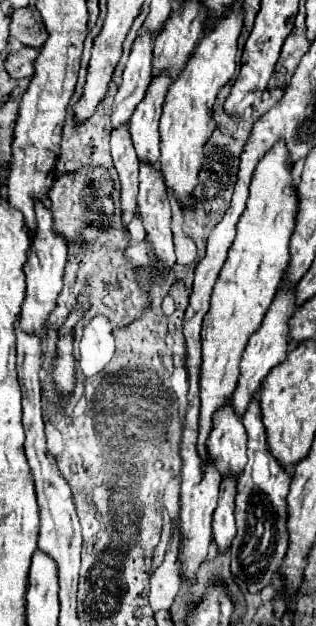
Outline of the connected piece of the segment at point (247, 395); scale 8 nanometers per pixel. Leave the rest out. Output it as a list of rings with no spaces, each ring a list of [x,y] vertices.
[[[293,288],[281,290],[281,292],[275,296],[275,300],[273,300],[269,312],[265,314],[265,320],[263,320],[263,324],[259,326],[259,330],[255,330],[255,332],[251,334],[251,338],[249,338],[245,350],[243,350],[243,358],[241,358],[241,364],[239,364],[241,376],[239,376],[237,388],[235,388],[235,392],[233,392],[233,410],[235,410],[235,414],[237,414],[239,418],[245,414],[245,410],[247,410],[249,402],[253,400],[255,392],[259,390],[263,378],[271,372],[271,368],[275,368],[277,364],[281,364],[281,362],[285,360],[285,356],[287,356],[287,346],[289,346],[289,342],[287,342],[287,320],[293,316],[295,310],[297,310],[297,306],[295,306],[295,290],[293,290]]]

